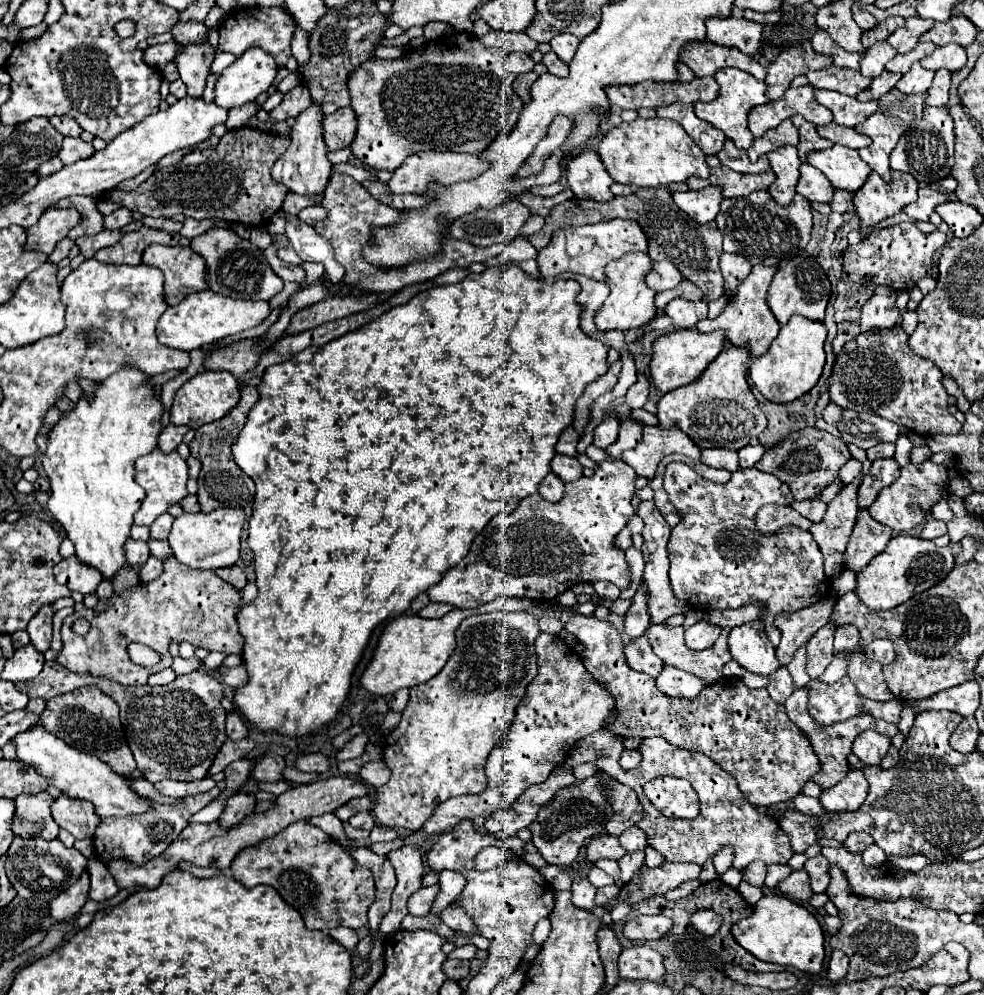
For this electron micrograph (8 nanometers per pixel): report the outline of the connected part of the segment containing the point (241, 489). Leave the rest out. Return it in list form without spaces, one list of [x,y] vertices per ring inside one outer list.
[[[245,386],[241,392],[241,400],[239,406],[235,406],[235,410],[231,410],[231,414],[227,414],[227,418],[221,418],[219,422],[213,422],[211,426],[201,426],[197,432],[195,442],[191,442],[191,452],[201,460],[203,468],[201,474],[197,478],[199,482],[199,504],[203,512],[211,512],[215,508],[221,506],[231,506],[231,508],[245,508],[247,504],[253,502],[253,494],[255,494],[255,486],[253,480],[235,464],[233,454],[231,454],[231,446],[235,442],[235,438],[239,436],[241,428],[245,426],[247,414],[253,408],[253,404],[259,402],[259,392],[255,386]]]

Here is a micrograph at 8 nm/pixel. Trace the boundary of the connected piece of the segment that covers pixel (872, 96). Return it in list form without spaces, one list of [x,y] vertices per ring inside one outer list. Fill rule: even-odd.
[[[885,70],[881,76],[873,78],[873,82],[871,82],[871,86],[869,86],[867,90],[861,90],[861,92],[857,94],[857,100],[861,100],[861,102],[879,100],[883,94],[887,94],[887,92],[897,84],[899,78],[901,78],[899,74],[893,74],[893,72],[887,72],[887,70]]]

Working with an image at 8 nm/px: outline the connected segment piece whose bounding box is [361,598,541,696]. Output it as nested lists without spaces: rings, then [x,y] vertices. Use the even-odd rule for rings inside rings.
[[[497,598],[475,608],[475,610],[455,608],[439,620],[425,620],[419,614],[403,614],[385,626],[379,646],[373,654],[373,660],[361,676],[361,684],[377,696],[389,696],[401,688],[411,688],[415,684],[423,684],[423,682],[431,680],[435,674],[439,674],[439,670],[443,670],[443,666],[447,664],[447,658],[451,658],[451,654],[455,650],[455,630],[467,616],[501,610],[522,611],[536,607],[540,602],[541,600],[528,598]]]

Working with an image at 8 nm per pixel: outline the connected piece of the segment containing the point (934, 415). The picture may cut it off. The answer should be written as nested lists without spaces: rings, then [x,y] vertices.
[[[899,324],[893,326],[891,330],[875,330],[875,334],[859,334],[851,342],[847,342],[833,366],[831,384],[829,384],[831,400],[841,408],[849,408],[855,412],[873,412],[877,416],[883,416],[921,436],[957,434],[961,430],[961,424],[955,420],[953,414],[947,412],[949,394],[943,386],[941,370],[931,360],[917,356],[907,346],[907,342],[909,342],[909,336],[903,332]]]

